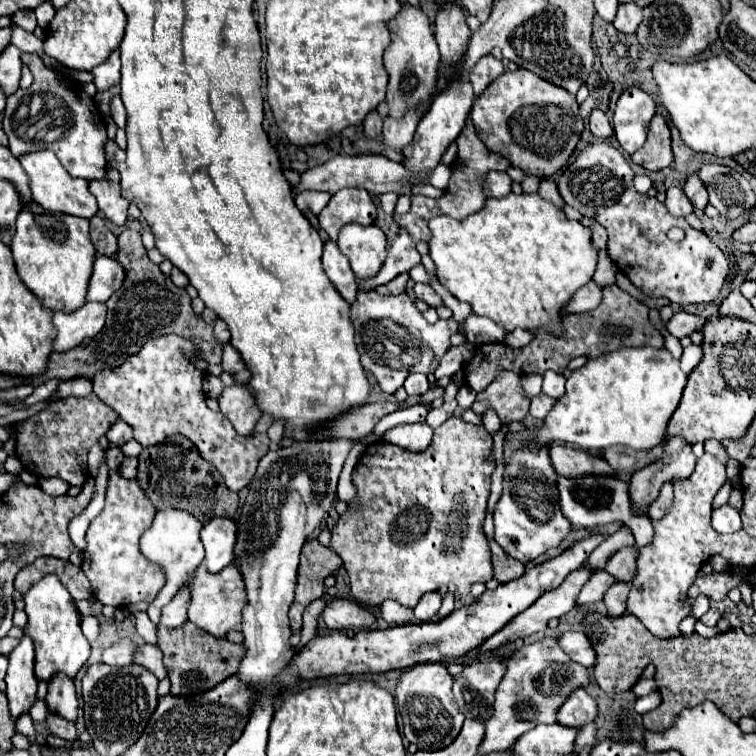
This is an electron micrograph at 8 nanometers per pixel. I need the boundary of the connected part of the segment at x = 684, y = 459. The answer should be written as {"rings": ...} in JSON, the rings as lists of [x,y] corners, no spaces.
{"rings":[[[679,437],[679,469],[675,467],[673,455],[661,455],[657,461],[647,465],[645,469],[639,469],[633,473],[629,481],[629,499],[631,499],[631,509],[637,515],[647,515],[649,505],[657,499],[661,487],[665,483],[675,483],[675,481],[685,481],[691,477],[695,469],[697,457],[691,451],[691,443]]]}

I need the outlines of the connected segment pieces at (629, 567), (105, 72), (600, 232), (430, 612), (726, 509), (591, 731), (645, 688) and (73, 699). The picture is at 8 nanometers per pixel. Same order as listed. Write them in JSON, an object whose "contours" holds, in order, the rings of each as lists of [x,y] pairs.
{"contours":[[[[623,547],[619,549],[605,565],[605,571],[617,577],[617,581],[631,581],[637,575],[637,553],[639,547]]],[[[115,49],[109,59],[105,63],[101,63],[99,67],[95,67],[91,71],[95,75],[95,87],[97,91],[105,91],[113,85],[119,85],[119,79],[121,79],[121,61],[119,61],[119,51]]],[[[583,217],[581,219],[581,225],[589,227],[593,231],[593,245],[599,247],[599,249],[605,249],[605,245],[607,245],[607,231],[597,221],[593,221],[589,217]]],[[[429,591],[421,597],[421,601],[415,607],[415,621],[431,621],[435,619],[437,611],[441,607],[441,593],[439,591]]],[[[723,505],[719,509],[713,511],[713,519],[711,525],[717,533],[735,533],[741,529],[741,517],[739,511],[735,511],[729,505]]],[[[595,723],[585,725],[585,729],[581,729],[581,737],[577,737],[577,749],[583,749],[583,745],[589,745],[589,741],[597,741],[595,731],[597,731]]],[[[641,677],[631,691],[633,691],[637,697],[643,697],[643,695],[653,693],[655,689],[657,689],[657,687],[655,687],[655,681],[653,681],[653,679],[643,679],[643,677]]],[[[57,675],[53,681],[49,681],[49,691],[47,691],[45,701],[53,713],[75,723],[75,719],[77,719],[77,695],[75,695],[75,685],[69,677]]]]}

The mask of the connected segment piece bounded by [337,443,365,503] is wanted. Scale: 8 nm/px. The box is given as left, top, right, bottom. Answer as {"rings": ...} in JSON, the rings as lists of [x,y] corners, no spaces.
{"rings":[[[355,443],[347,455],[347,461],[345,461],[345,467],[341,471],[341,477],[339,477],[339,489],[337,489],[337,497],[341,497],[345,503],[349,503],[351,499],[355,499],[355,487],[351,483],[351,473],[355,469],[355,463],[359,459],[359,455],[363,453],[363,445],[361,443]]]}

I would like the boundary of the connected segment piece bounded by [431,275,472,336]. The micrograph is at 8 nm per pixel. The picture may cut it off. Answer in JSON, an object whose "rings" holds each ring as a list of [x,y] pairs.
{"rings":[[[431,275],[431,287],[435,289],[437,295],[441,295],[443,305],[452,311],[452,318],[455,319],[458,324],[458,333],[465,336],[463,333],[463,321],[472,313],[472,308],[468,303],[455,299],[449,291],[445,291],[445,287],[439,285],[438,279],[435,279],[435,275]]]}

